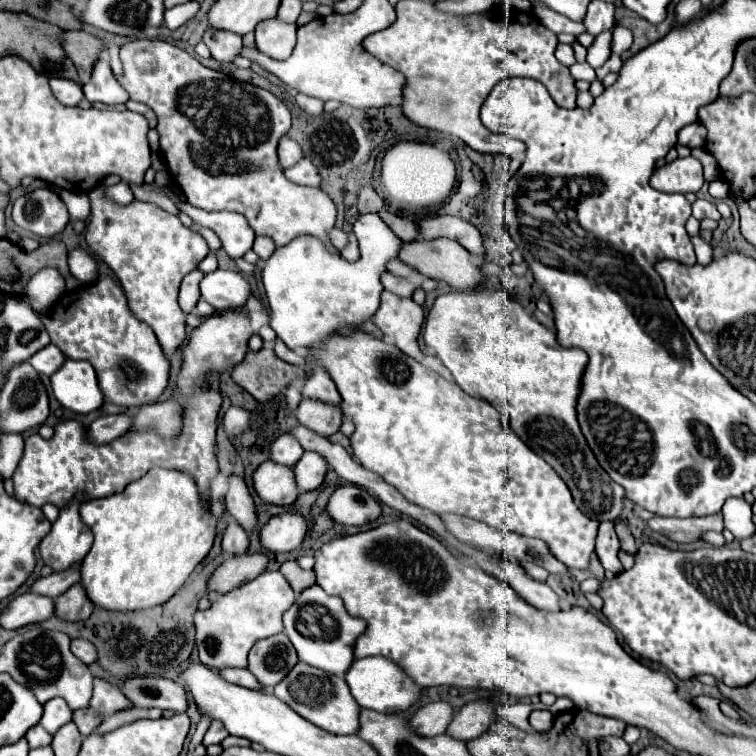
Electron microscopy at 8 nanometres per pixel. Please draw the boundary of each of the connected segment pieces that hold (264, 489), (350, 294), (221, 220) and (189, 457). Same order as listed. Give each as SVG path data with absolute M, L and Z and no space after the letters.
M264 461L254 471L254 489L266 503L292 505L298 497L294 467Z
M378 213L360 215L354 223L354 235L360 243L360 257L356 263L348 263L342 255L328 253L328 249L322 245L320 239L302 235L296 237L286 247L278 247L272 257L264 263L262 269L262 283L266 289L266 299L270 305L272 321L270 327L276 331L276 335L290 347L290 349L308 349L314 343L326 341L332 333L338 333L346 327L358 327L364 321L372 319L372 315L380 307L380 293L384 291L380 283L380 275L386 271L386 263L390 259L398 257L398 251L402 249L402 239L398 239L392 229L378 217Z
M176 201L176 205L180 211L186 211L194 219L194 223L200 223L202 227L212 229L220 237L222 247L228 253L228 257L238 259L238 257L244 257L244 253L252 249L256 235L252 233L252 227L246 223L242 215L222 213L222 211L208 213L208 211L192 207L190 203L180 203L180 201Z
M192 393L192 413L184 421L184 433L174 439L156 437L156 433L132 433L114 439L108 445L88 445L84 441L84 427L78 421L60 421L54 427L54 437L42 439L38 433L26 439L24 457L12 475L16 499L42 507L52 503L62 509L72 497L84 491L88 497L108 497L124 491L130 481L140 479L154 465L162 469L178 469L192 475L204 499L210 497L210 481L218 475L214 455L216 445L216 417L220 409L220 393Z

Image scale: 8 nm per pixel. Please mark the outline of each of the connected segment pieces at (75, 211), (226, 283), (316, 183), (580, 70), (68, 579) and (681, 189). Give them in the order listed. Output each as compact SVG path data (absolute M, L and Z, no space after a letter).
M60 191L60 197L66 203L72 221L74 219L86 219L90 215L88 195L78 195L78 193L72 193L72 191Z
M216 269L208 273L202 279L200 289L202 289L202 297L216 311L240 309L246 305L248 297L252 295L248 281L238 271L224 271L224 269Z
M302 159L298 165L290 167L284 171L286 177L294 183L300 183L300 185L310 185L310 187L320 187L322 183L322 177L318 173L318 169L308 161L308 159Z
M574 63L572 67L570 67L570 75L578 81L578 79L584 79L584 81L588 81L588 83L592 83L594 79L596 79L596 73L594 73L594 69L588 65L588 63Z
M82 561L74 563L74 565L68 567L66 571L52 573L52 575L48 575L48 577L42 577L42 579L38 579L38 581L32 585L30 591L56 599L58 595L62 595L62 593L68 591L74 583L80 581L80 567L82 567Z
M684 157L674 159L672 163L666 163L664 167L656 167L650 185L658 191L668 193L696 193L704 183L702 177L702 165L696 157Z

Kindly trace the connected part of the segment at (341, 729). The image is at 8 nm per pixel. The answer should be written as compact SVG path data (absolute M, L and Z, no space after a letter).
M296 663L296 667L274 687L274 693L280 701L284 701L288 707L292 707L300 717L308 719L310 723L322 727L328 733L336 735L352 735L360 727L358 715L360 707L356 705L344 677L326 673L322 669L316 669L306 663Z

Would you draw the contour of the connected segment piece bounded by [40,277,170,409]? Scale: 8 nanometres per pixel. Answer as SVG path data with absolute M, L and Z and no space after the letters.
M100 277L96 283L66 291L50 311L40 317L52 343L56 343L66 357L92 363L106 401L124 409L136 409L144 403L158 401L168 387L168 357L152 327L132 315L124 291L112 277Z

